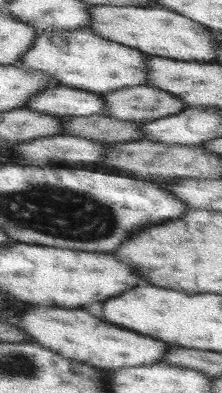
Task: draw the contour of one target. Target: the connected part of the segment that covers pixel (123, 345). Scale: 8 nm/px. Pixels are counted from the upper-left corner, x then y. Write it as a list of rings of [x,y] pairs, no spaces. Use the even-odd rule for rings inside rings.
[[[29,309],[23,315],[21,329],[29,331],[33,340],[41,345],[47,345],[54,351],[61,351],[61,355],[69,359],[79,359],[104,370],[122,369],[125,367],[153,366],[166,361],[170,352],[183,346],[172,345],[166,340],[156,339],[153,336],[142,334],[140,331],[123,329],[111,325],[107,321],[97,319],[85,309]]]

